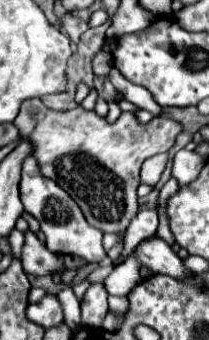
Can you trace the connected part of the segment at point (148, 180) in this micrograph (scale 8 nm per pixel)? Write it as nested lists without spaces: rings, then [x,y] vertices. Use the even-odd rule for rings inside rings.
[[[161,153],[161,155],[155,155],[155,157],[149,157],[145,161],[145,165],[141,167],[141,183],[145,185],[155,185],[161,177],[161,165],[157,167],[157,163],[167,163],[167,153]]]

